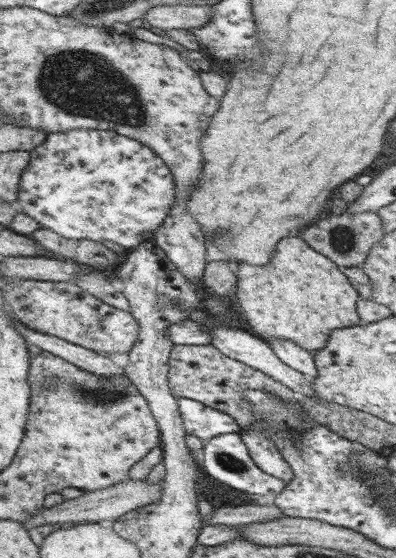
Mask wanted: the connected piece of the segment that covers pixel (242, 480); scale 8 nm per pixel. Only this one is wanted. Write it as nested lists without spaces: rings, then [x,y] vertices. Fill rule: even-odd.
[[[238,432],[234,434],[215,435],[213,438],[203,442],[200,453],[200,463],[198,468],[206,472],[219,481],[231,487],[236,492],[255,493],[256,495],[273,495],[278,497],[285,487],[287,482],[281,479],[272,477],[263,471],[260,471],[248,455],[246,446],[242,443]]]

